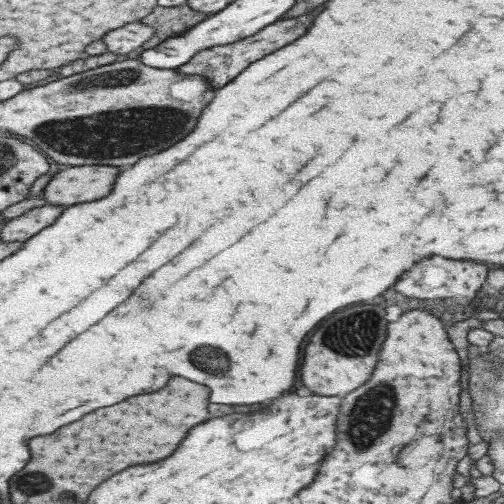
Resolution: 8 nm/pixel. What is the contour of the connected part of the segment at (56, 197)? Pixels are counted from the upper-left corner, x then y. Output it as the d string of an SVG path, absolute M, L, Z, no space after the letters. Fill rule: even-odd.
M101 165L68 167L53 175L43 188L43 199L49 205L86 203L107 196L121 168Z

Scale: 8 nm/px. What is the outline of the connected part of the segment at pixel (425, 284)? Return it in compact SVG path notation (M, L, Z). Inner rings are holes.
M427 258L421 264L415 264L415 268L409 268L395 284L393 288L401 292L407 298L419 298L419 300L455 300L457 296L463 295L463 302L457 300L460 305L466 305L473 298L475 292L484 289L487 271L489 266L485 264L475 264L475 262L457 262L457 260L447 260L447 258Z

